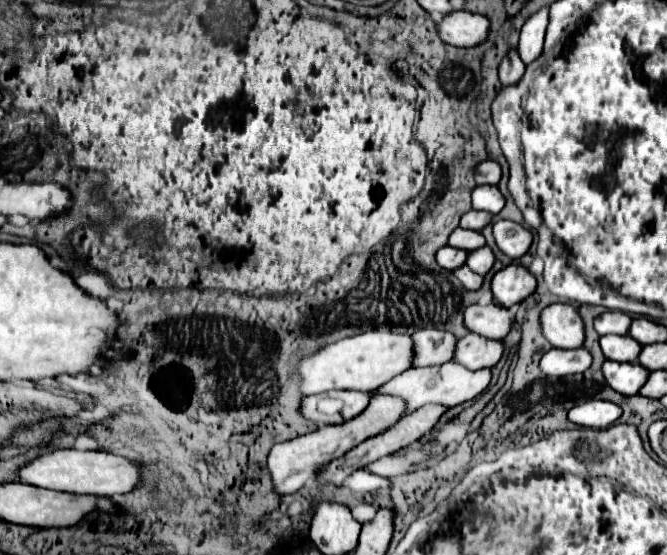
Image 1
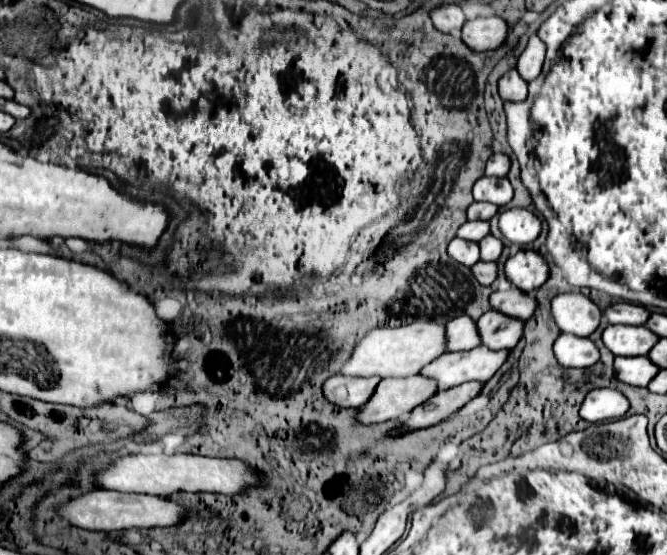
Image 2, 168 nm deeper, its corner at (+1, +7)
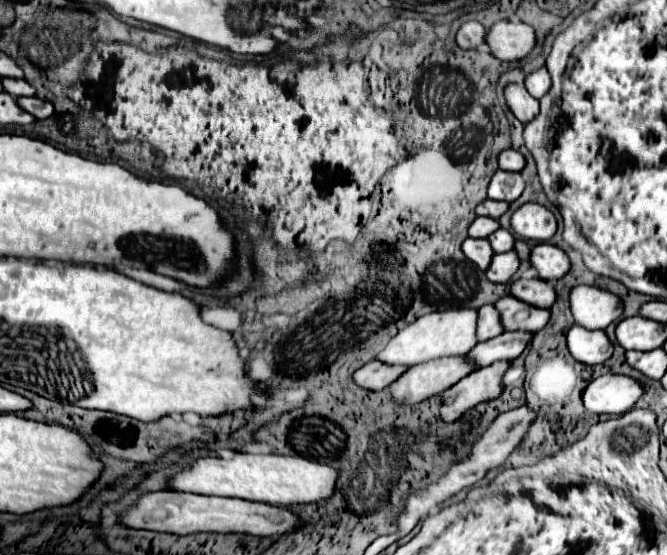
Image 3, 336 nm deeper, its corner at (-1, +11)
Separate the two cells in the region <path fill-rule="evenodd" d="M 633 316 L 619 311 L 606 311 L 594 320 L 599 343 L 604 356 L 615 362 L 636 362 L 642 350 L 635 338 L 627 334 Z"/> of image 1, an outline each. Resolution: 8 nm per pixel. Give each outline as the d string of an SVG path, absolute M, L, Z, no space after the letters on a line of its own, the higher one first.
M606 311L594 320L598 335L625 335L630 330L633 316L619 311Z
M629 334L604 335L599 337L599 343L608 360L623 363L636 362L643 348L642 344Z

